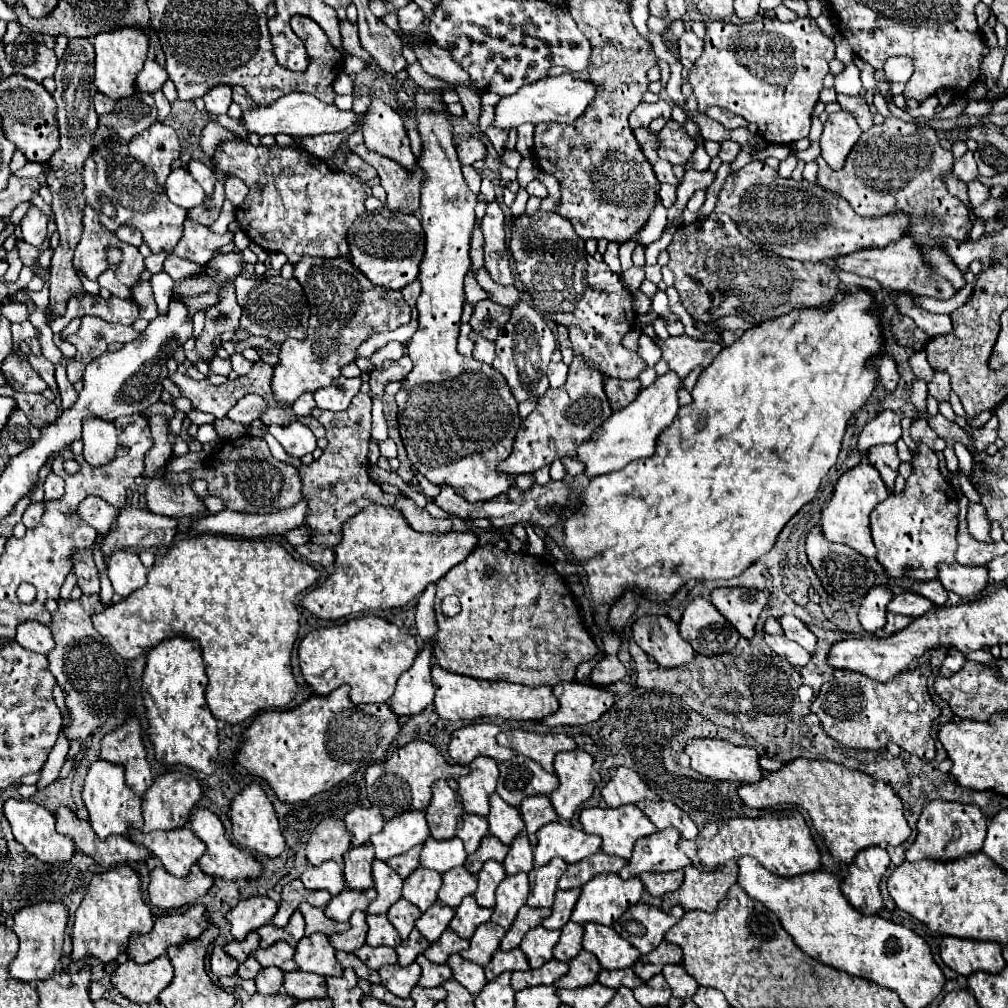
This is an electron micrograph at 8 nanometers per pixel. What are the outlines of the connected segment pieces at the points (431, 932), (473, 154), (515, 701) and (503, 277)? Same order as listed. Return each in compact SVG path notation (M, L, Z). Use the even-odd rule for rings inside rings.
M435 901L435 903L415 921L415 927L421 931L421 935L423 935L427 941L435 943L435 941L441 937L441 933L449 927L453 915L455 915L455 911L453 911L449 905L441 903L441 901Z
M465 139L457 143L457 159L461 161L461 165L473 165L475 161L483 159L487 155L485 145L479 139Z
M433 665L431 677L435 685L435 713L441 719L449 721L473 721L477 717L501 717L501 719L515 719L515 721L537 721L557 711L559 703L551 693L551 687L525 687L509 681L481 681L467 675L459 675L447 671L443 667Z
M497 201L487 203L485 217L481 221L485 235L485 269L499 285L513 285L513 273L509 269L509 247L505 241L505 213Z

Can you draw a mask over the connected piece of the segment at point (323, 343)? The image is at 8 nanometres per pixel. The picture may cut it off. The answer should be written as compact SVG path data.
M303 259L295 265L295 279L303 285L305 295L309 299L311 307L311 319L309 319L309 331L305 341L287 339L279 349L279 361L273 365L273 379L271 379L271 391L273 399L281 407L291 407L297 397L301 397L307 391L317 391L319 387L329 387L333 379L341 375L341 369L355 361L357 347L369 339L377 331L395 331L401 325L407 325L411 321L411 307L405 303L401 291L393 291L387 287L377 287L357 271L349 259Z

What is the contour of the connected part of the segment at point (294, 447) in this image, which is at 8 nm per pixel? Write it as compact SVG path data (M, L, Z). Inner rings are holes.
M299 421L289 425L271 425L269 433L283 445L287 455L297 459L307 453L313 453L317 447L317 439L311 429Z

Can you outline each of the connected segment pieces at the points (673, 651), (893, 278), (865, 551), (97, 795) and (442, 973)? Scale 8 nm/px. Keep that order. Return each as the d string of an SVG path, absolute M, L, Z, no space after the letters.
M645 615L635 621L631 629L635 643L667 669L681 667L695 657L693 647L679 635L677 623L669 617Z
M901 237L899 241L889 243L887 247L873 247L873 249L861 249L849 255L841 255L835 265L841 271L849 271L861 277L871 277L877 279L885 289L891 291L909 291L915 283L919 283L919 295L921 297L933 297L933 299L951 299L955 295L955 291L949 287L947 281L937 279L937 275L929 273L929 267L923 267L923 259L919 257L919 251L913 243L913 239L909 237Z
M863 461L857 467L843 473L835 485L833 497L829 505L821 511L821 531L825 539L833 543L843 543L847 547L853 547L857 553L861 553L867 559L875 559L877 551L871 541L871 529L869 529L869 513L877 503L889 497L889 489L877 475L877 471L871 467L871 463Z
M103 759L95 761L85 777L83 785L83 803L89 811L89 823L99 839L107 839L109 835L127 835L131 829L141 829L141 799L133 799L129 789L125 787L125 771L113 763L105 763Z
M419 955L417 963L421 965L421 971L423 971L421 979L419 979L421 987L439 987L451 977L451 967L449 965L431 963L425 955Z

